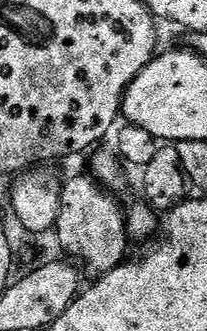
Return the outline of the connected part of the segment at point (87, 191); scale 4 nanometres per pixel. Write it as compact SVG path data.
M89 174L74 175L61 184L59 213L56 224L58 243L79 264L83 263L94 273L105 273L116 269L127 258L128 219L122 216L118 203L109 190Z

